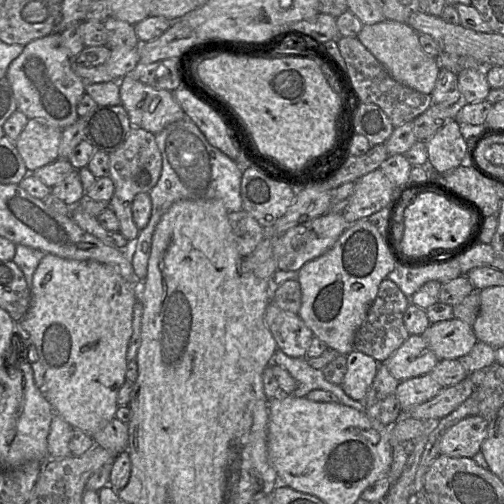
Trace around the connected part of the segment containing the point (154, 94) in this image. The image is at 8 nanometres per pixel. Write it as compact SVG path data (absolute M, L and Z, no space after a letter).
M124 76L119 80L119 90L121 104L129 115L132 127L140 127L155 135L169 124L186 116L179 103L174 99L171 91L156 89L130 76Z

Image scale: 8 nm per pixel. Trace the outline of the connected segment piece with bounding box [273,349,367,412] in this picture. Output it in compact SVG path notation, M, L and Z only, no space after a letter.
M277 349L273 356L273 363L284 367L297 382L297 388L292 393L295 397L306 397L312 390L325 390L337 396L340 403L350 406L358 411L366 412L367 408L360 401L349 397L341 385L327 381L321 369L311 367L307 357L295 358L286 355Z

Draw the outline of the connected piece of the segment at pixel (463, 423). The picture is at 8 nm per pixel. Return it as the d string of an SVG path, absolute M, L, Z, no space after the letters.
M480 415L468 416L450 427L440 441L440 454L472 458L481 450L488 433L488 421Z

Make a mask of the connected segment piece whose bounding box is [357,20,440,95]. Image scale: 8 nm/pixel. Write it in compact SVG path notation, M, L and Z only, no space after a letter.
M384 20L372 25L363 25L357 39L386 68L394 80L417 92L431 95L440 64L436 58L423 51L419 34L407 23Z

